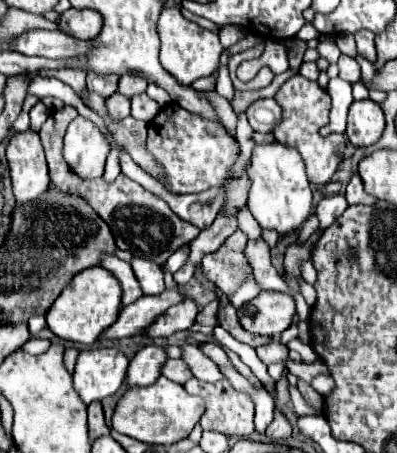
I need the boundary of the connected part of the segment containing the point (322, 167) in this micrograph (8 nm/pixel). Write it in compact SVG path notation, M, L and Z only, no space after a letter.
M296 74L290 80L284 82L284 86L276 92L274 100L282 106L282 122L274 130L274 136L278 142L292 146L300 152L304 164L306 164L306 176L310 184L324 186L330 182L334 172L340 168L342 154L346 148L346 138L342 134L324 134L324 128L328 126L328 112L330 112L330 96L326 90L322 90L316 82L306 80L304 76Z

